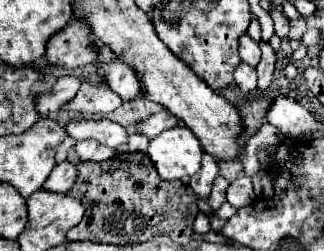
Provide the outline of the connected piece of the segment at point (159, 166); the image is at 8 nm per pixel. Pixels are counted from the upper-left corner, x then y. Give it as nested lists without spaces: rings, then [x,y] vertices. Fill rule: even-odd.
[[[179,124],[161,132],[159,138],[153,138],[147,156],[151,158],[159,178],[181,180],[191,178],[199,170],[203,150],[195,134],[185,124]]]

